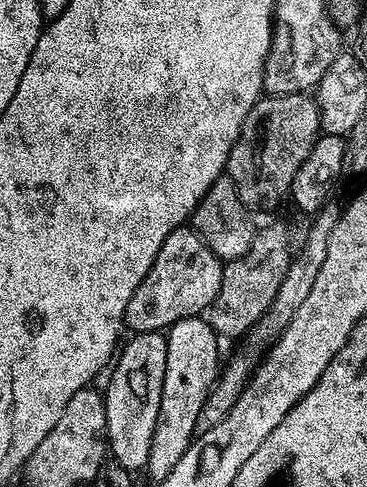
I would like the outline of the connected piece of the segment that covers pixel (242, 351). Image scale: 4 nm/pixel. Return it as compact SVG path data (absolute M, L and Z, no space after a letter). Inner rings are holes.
M331 200L324 205L322 210L314 215L313 221L309 225L308 236L310 237L310 242L307 242L307 247L302 249L302 257L299 257L299 260L295 262L295 266L291 267L291 272L287 275L287 280L283 284L282 290L279 290L275 305L273 305L270 312L262 314L252 324L250 330L242 338L238 339L236 346L239 347L228 358L226 355L219 371L219 376L215 379L215 387L209 392L209 396L201 408L201 416L197 416L196 435L208 432L209 428L221 423L221 420L225 418L229 410L233 408L233 404L237 402L238 397L241 396L242 390L246 387L256 366L266 357L267 351L289 327L289 322L292 320L293 314L297 312L297 308L300 308L301 304L308 298L313 284L316 283L321 264L325 261L330 234L339 220L340 213L340 203L337 204L334 200Z

